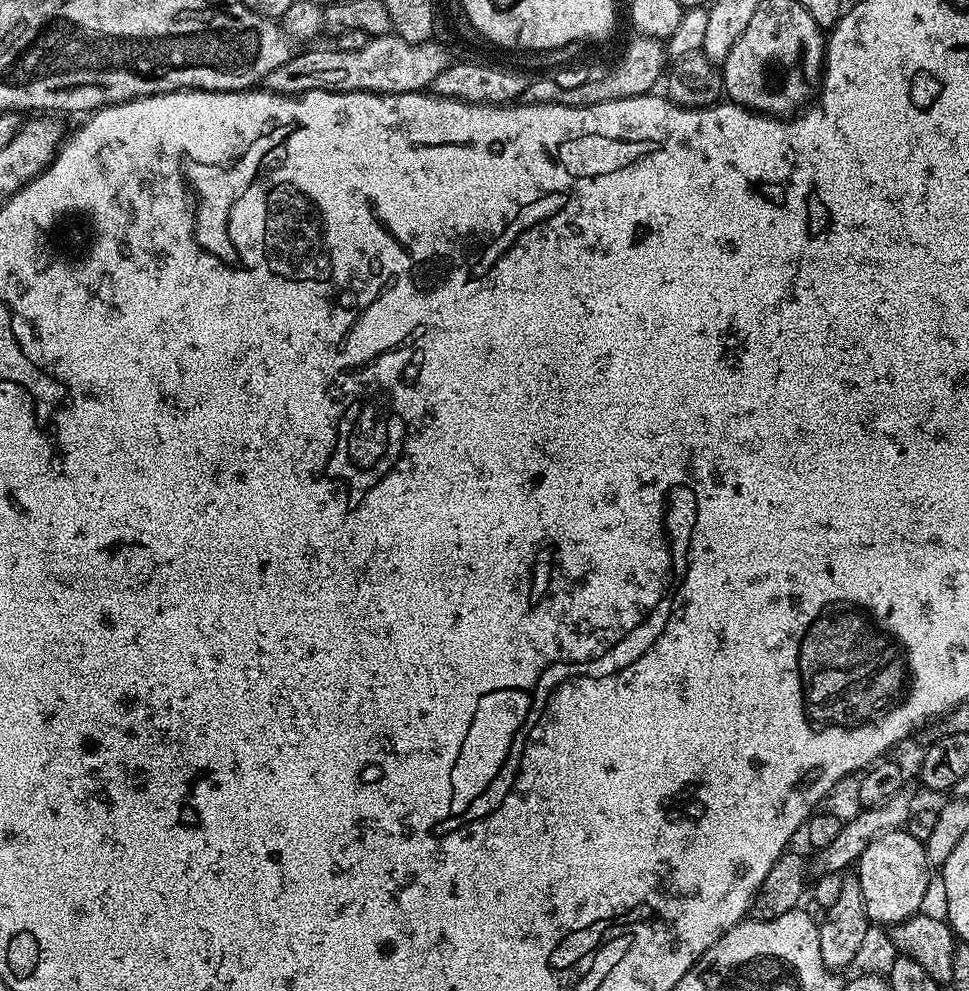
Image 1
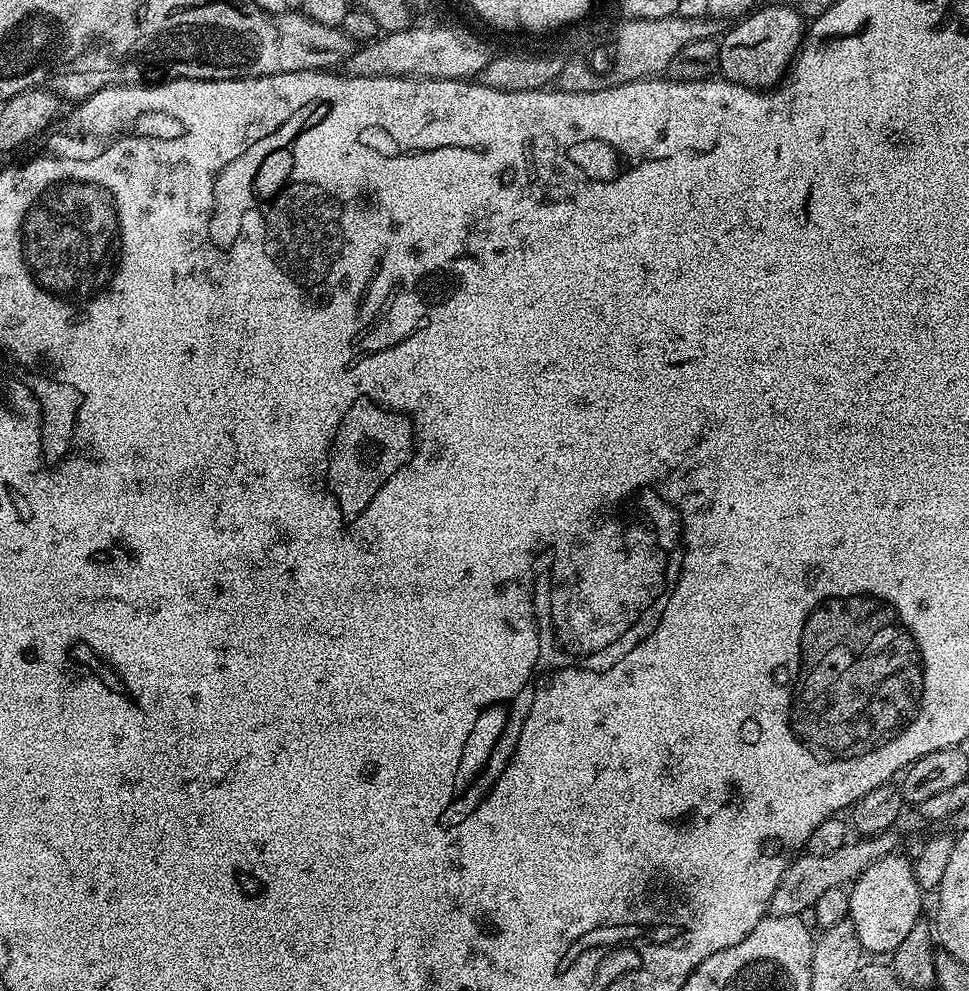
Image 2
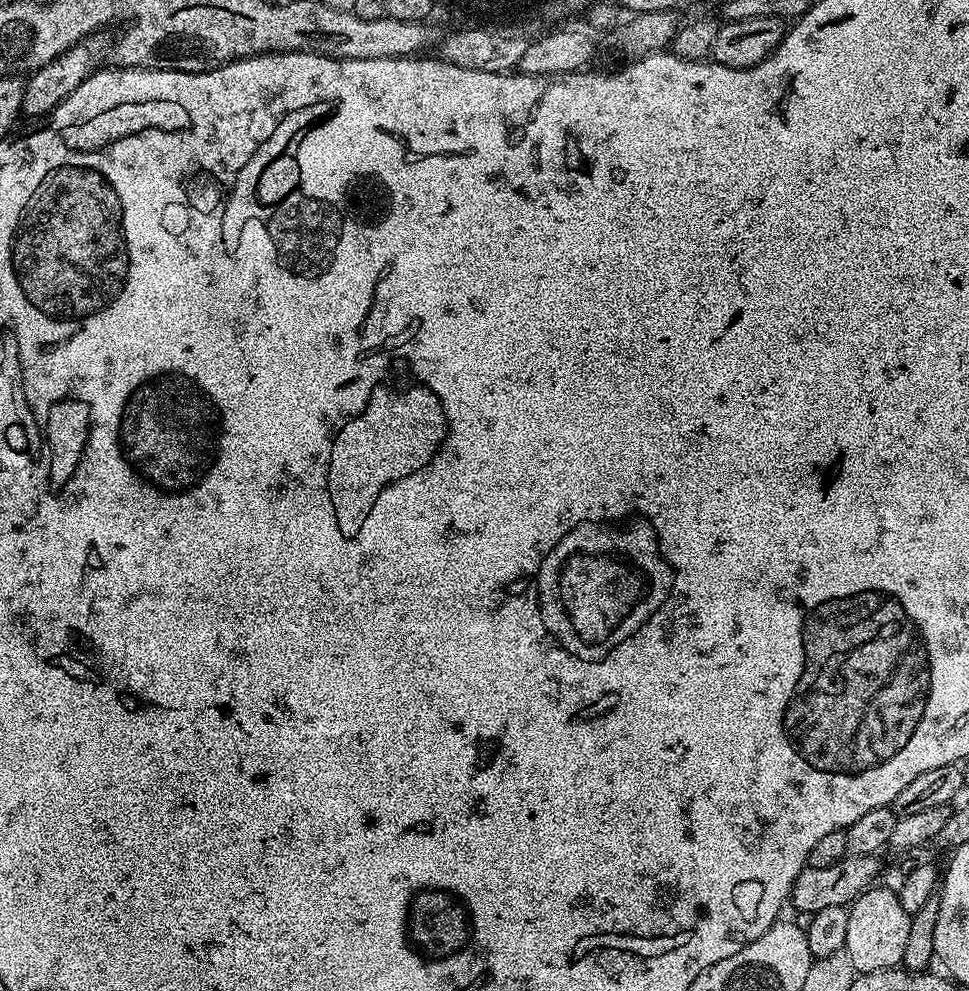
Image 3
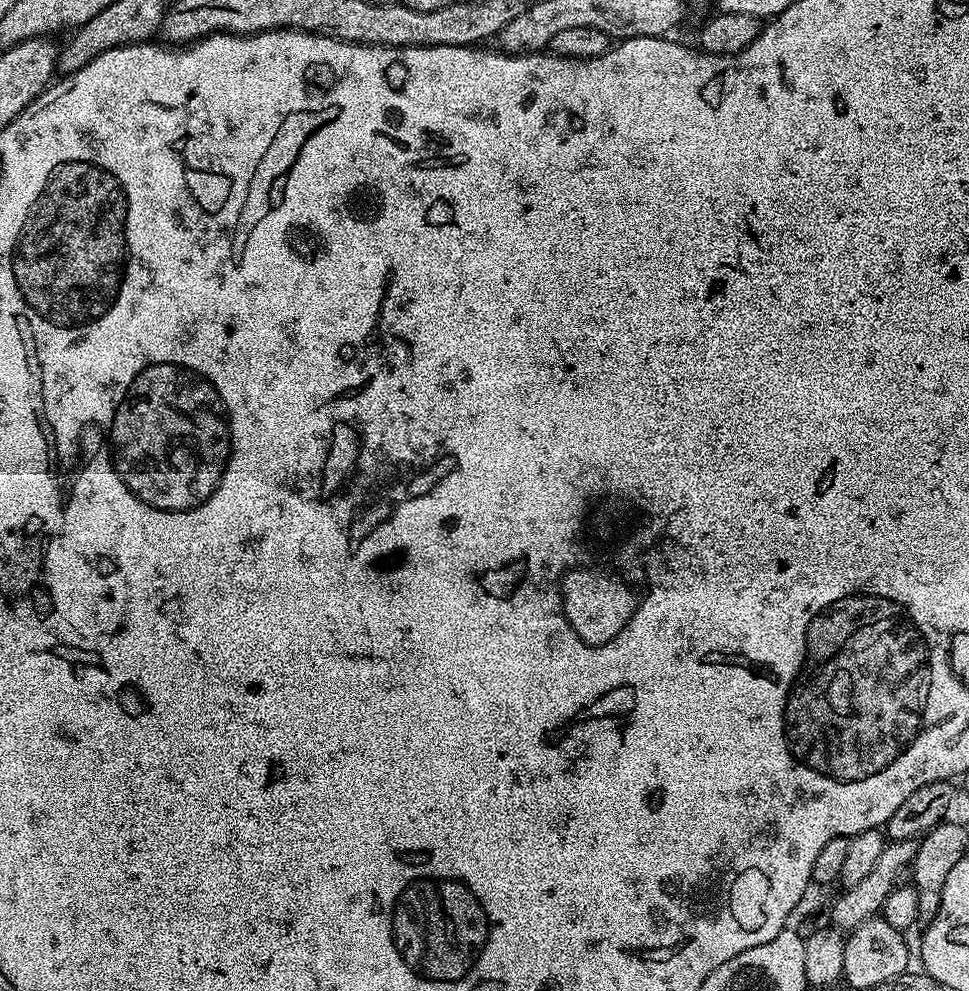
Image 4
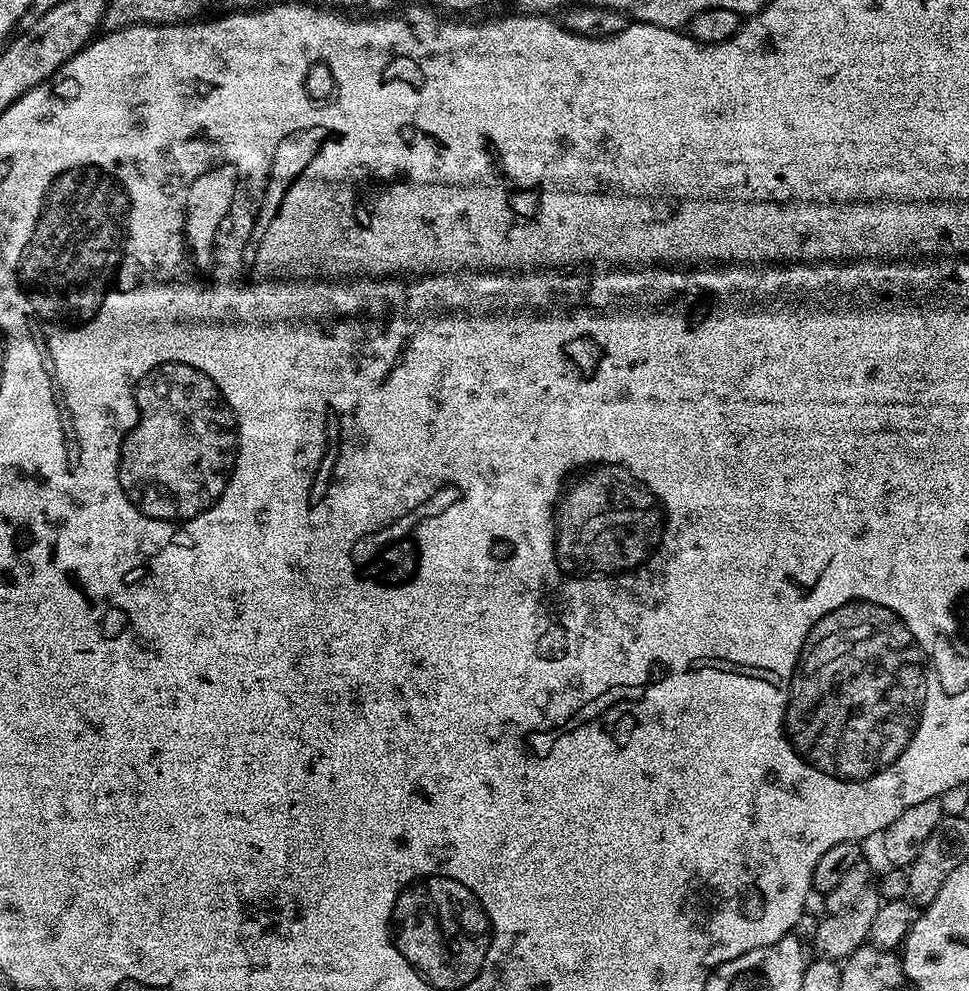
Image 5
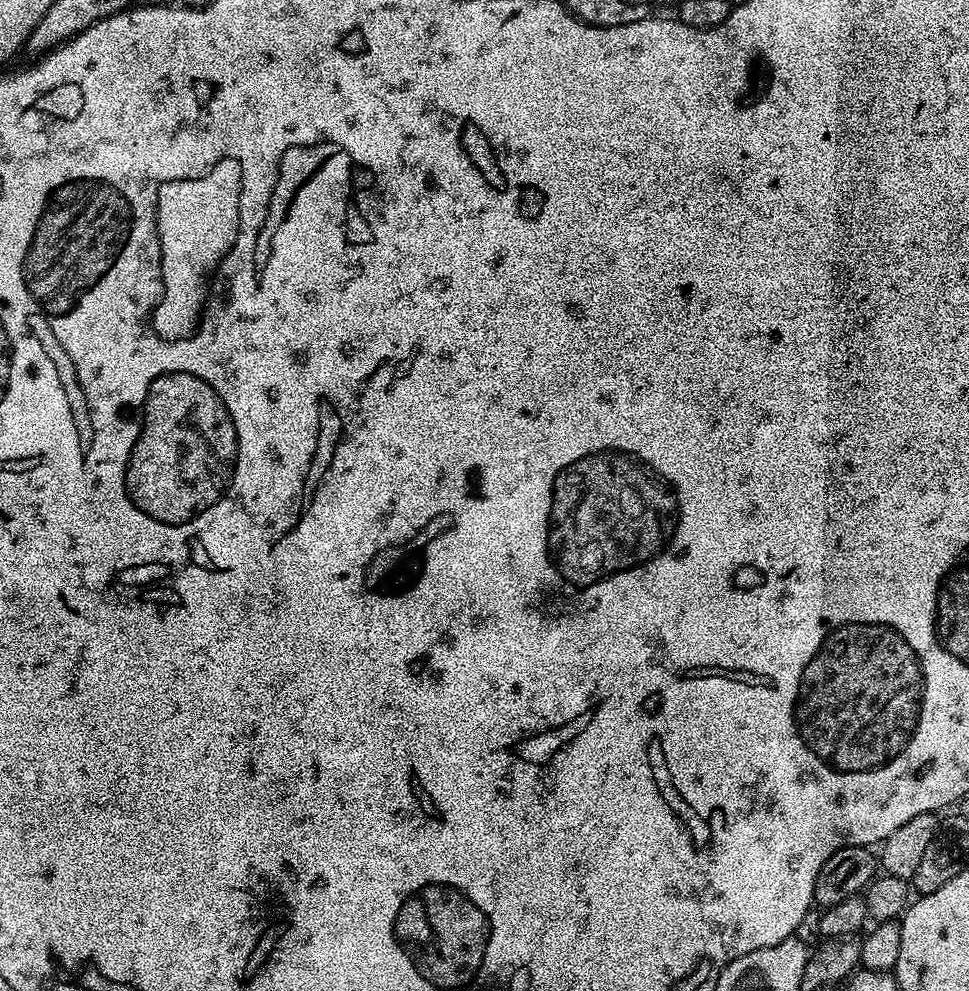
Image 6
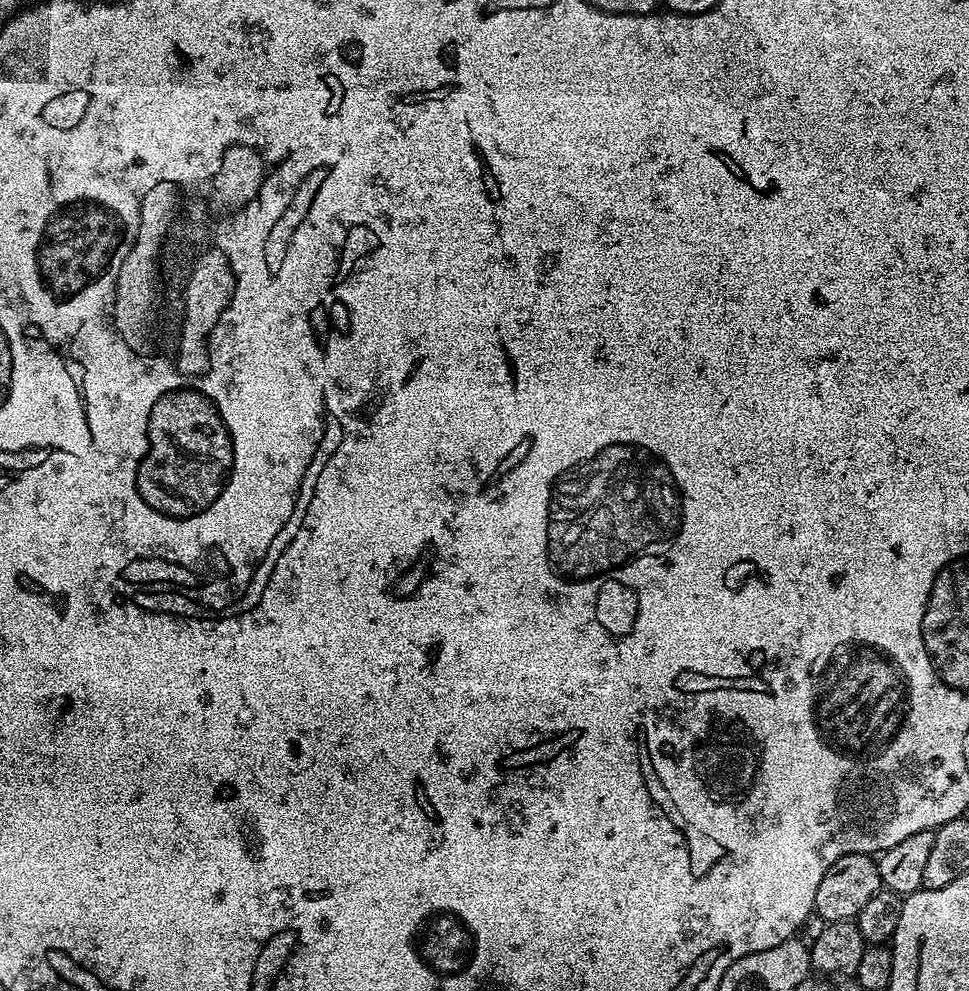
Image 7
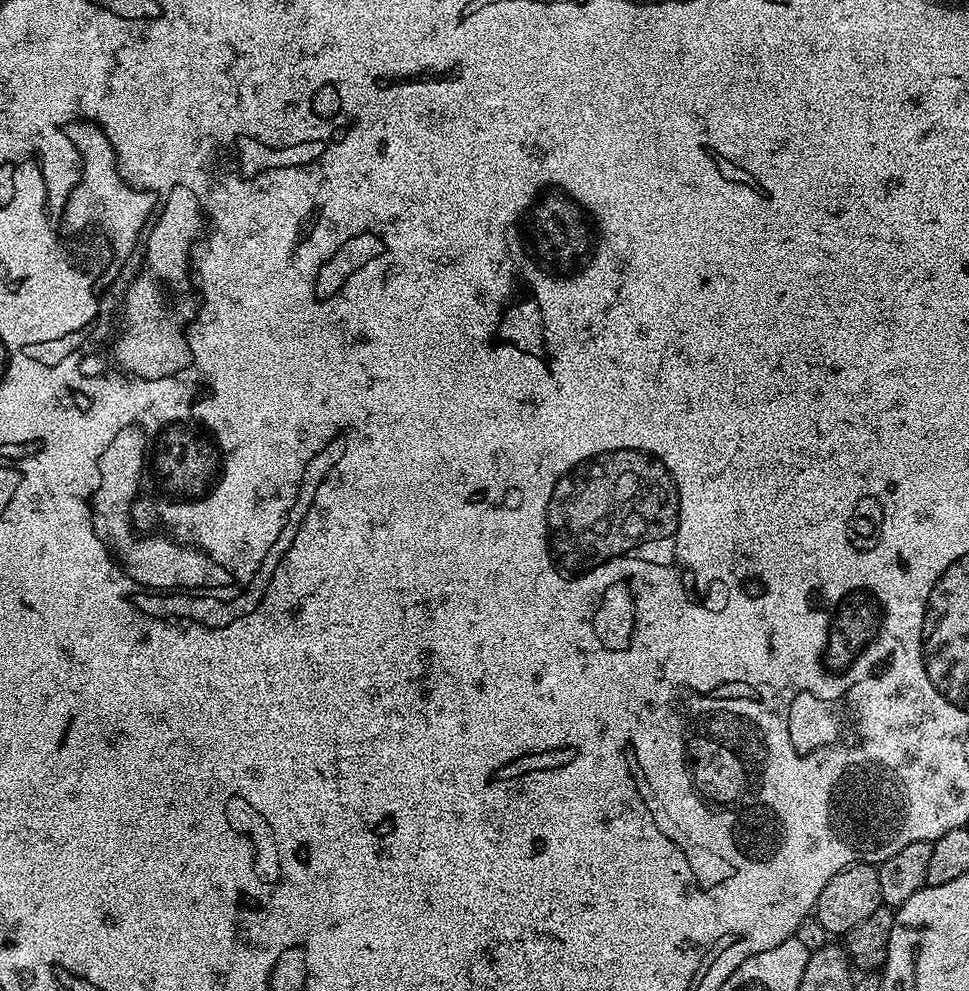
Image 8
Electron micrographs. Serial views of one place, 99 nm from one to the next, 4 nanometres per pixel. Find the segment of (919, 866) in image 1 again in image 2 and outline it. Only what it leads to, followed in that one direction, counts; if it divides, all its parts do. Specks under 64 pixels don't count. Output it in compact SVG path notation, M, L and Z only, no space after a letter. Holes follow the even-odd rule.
M904 854L884 856L874 862L857 880L852 881L848 892L848 919L852 921L858 942L865 953L891 952L906 939L906 934L921 923L920 907L926 899L918 886L912 861Z

